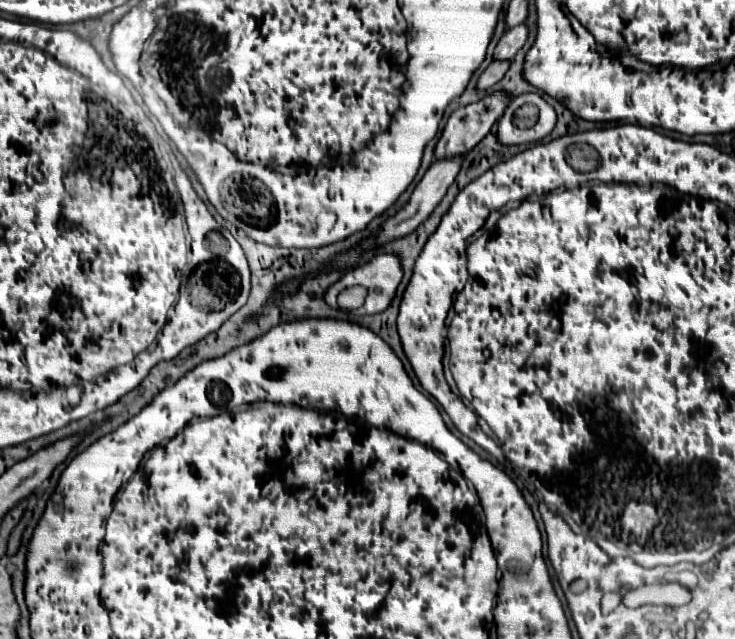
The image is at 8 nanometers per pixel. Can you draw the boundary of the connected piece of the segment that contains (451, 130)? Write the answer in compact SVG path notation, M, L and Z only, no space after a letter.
M490 94L474 104L464 106L462 112L452 112L434 148L434 158L446 160L470 152L490 132L492 124L502 116L504 108L504 100Z

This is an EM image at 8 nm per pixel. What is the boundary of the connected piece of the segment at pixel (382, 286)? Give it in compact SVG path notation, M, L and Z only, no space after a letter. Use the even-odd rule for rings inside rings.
M380 254L372 258L368 264L362 264L346 272L336 284L332 284L326 292L326 304L336 308L336 298L342 290L352 286L364 286L368 290L368 296L364 306L358 308L356 314L358 316L378 314L390 306L400 280L402 280L400 260L396 260L396 256Z

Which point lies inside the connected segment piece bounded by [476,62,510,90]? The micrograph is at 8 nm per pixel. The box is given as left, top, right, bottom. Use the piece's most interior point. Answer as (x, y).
(491, 75)

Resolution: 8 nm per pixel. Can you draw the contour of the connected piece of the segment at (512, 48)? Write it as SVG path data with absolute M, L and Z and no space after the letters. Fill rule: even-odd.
M524 24L506 30L506 34L500 38L494 50L494 60L512 60L512 56L524 46L526 36L528 36L528 30Z

